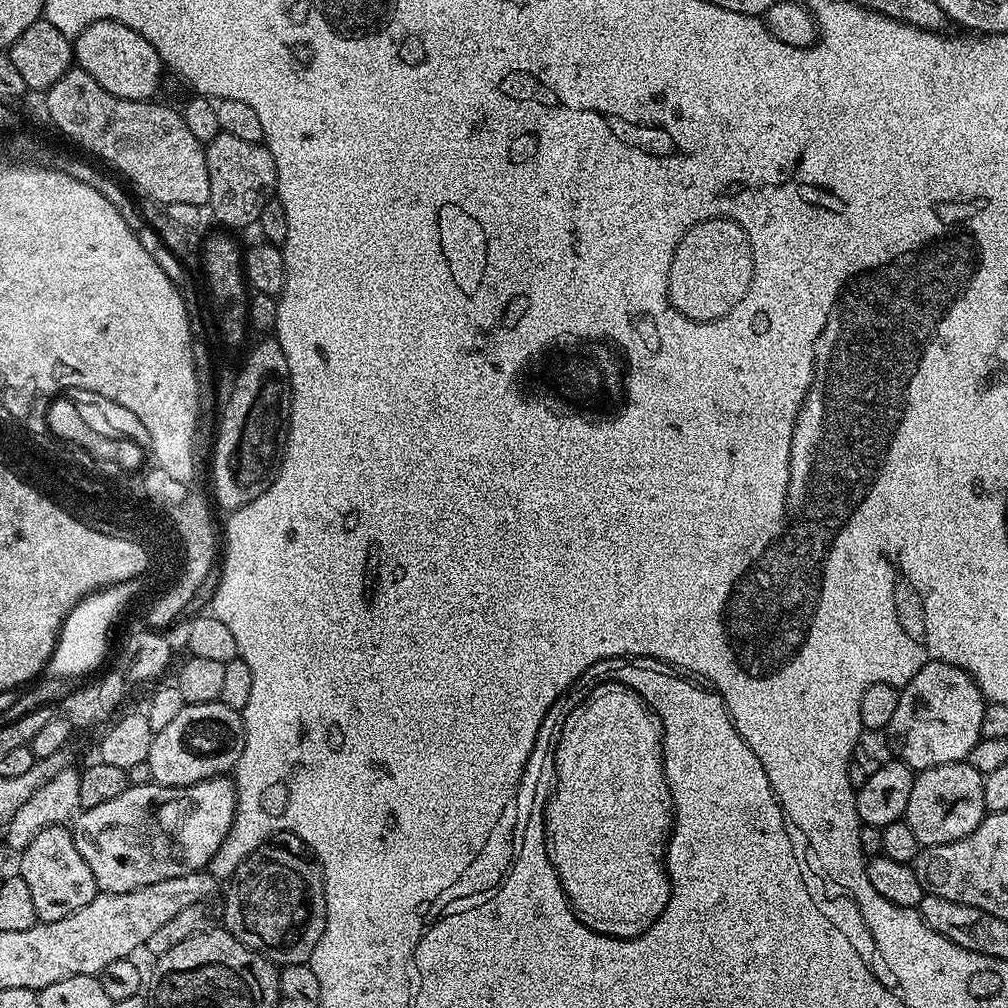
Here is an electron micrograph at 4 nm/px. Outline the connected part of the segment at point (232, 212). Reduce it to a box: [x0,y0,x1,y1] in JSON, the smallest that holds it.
[205,132,276,230]

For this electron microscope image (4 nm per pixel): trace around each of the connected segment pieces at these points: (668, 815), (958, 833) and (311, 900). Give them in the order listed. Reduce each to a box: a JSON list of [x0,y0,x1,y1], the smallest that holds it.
[[544,679,674,936],[903,762,986,845],[222,832,326,966]]

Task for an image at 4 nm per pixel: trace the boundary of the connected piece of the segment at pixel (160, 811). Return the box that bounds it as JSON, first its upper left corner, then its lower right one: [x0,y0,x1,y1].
[71,775,236,894]

